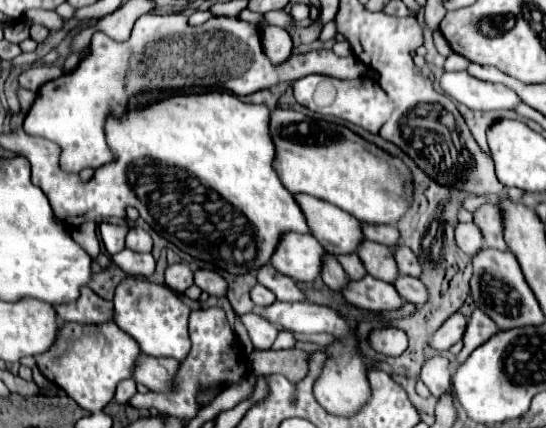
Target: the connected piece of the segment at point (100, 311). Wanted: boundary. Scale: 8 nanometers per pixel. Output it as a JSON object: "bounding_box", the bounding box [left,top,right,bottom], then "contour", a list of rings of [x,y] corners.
{"bounding_box":[57,288,113,324],"contour":[[[81,288],[81,298],[71,304],[57,306],[57,316],[61,322],[77,322],[77,324],[105,324],[113,320],[113,302],[107,302],[91,290]]]}

